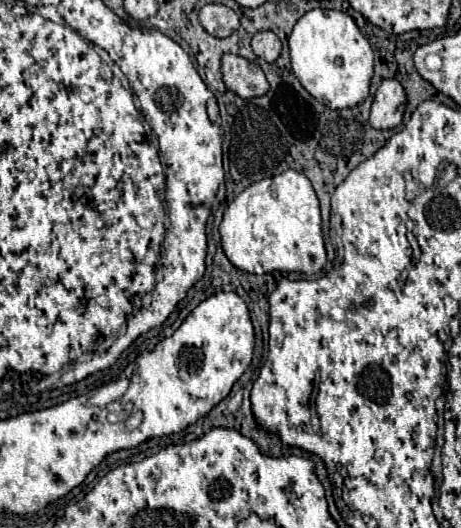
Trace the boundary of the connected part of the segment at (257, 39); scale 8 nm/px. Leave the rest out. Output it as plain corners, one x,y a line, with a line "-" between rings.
273,31
255,33
251,39
251,47
253,47
253,53
259,59
265,59
267,63
273,63
281,53
281,41

